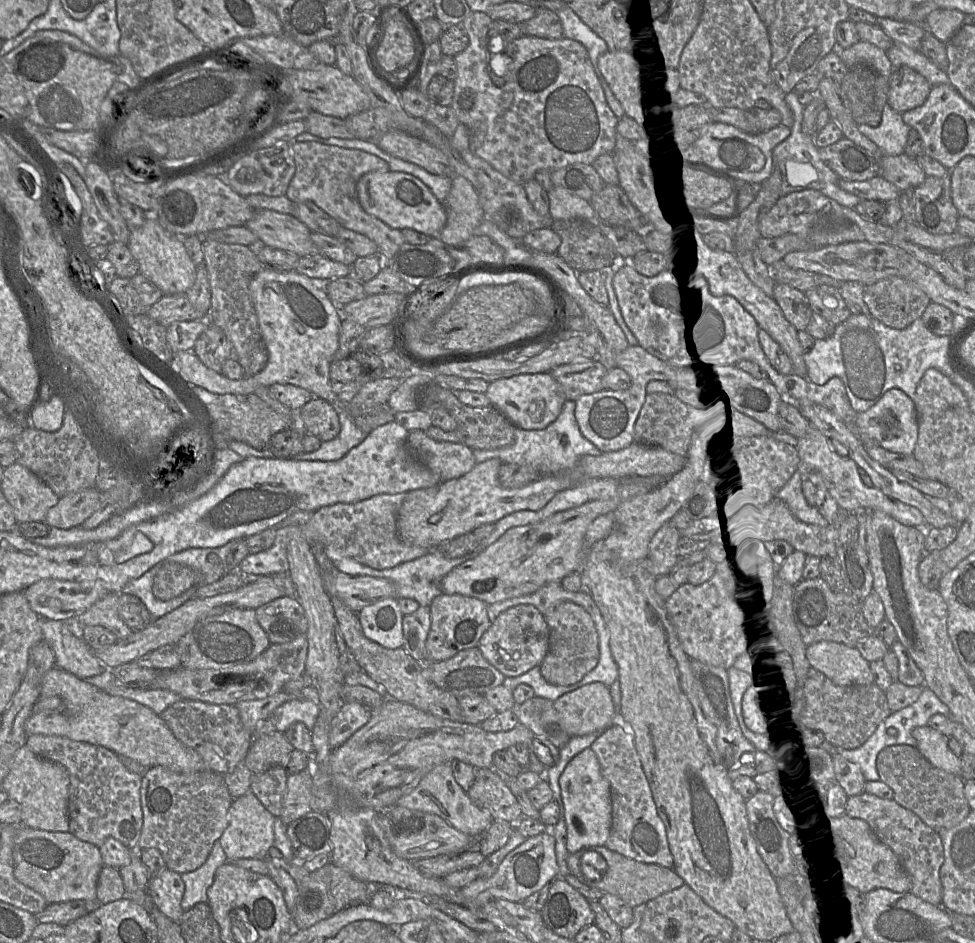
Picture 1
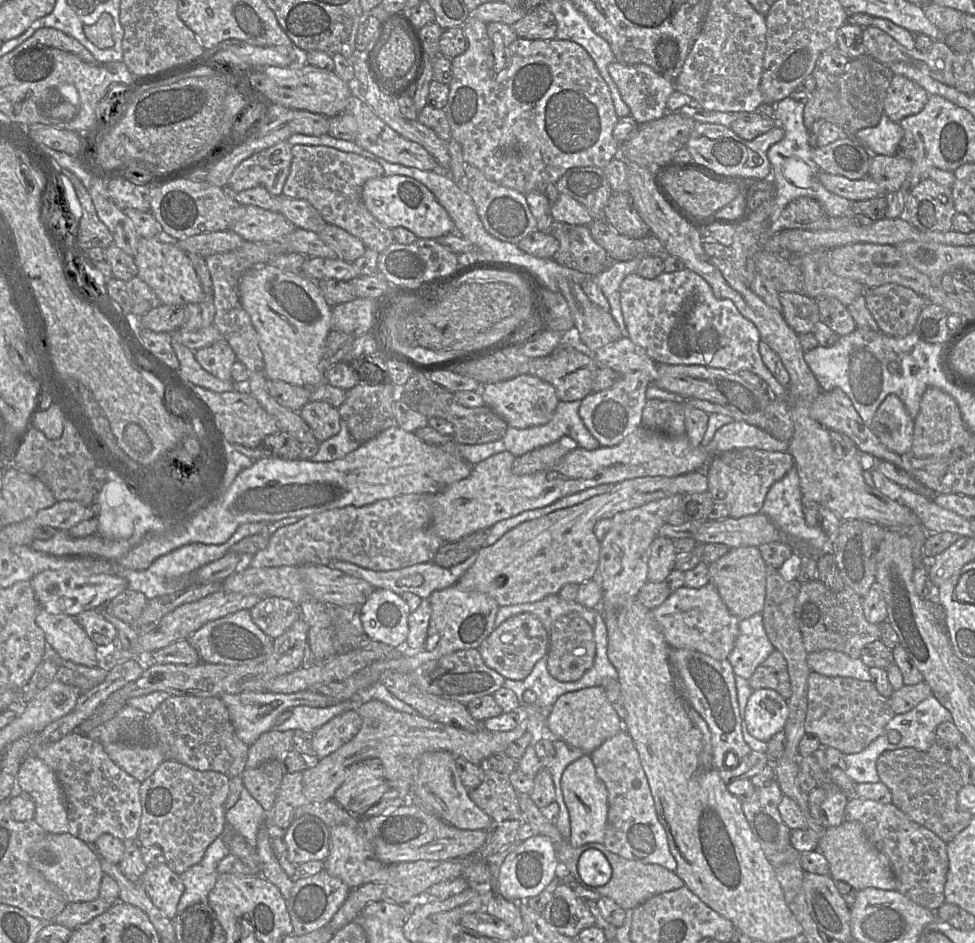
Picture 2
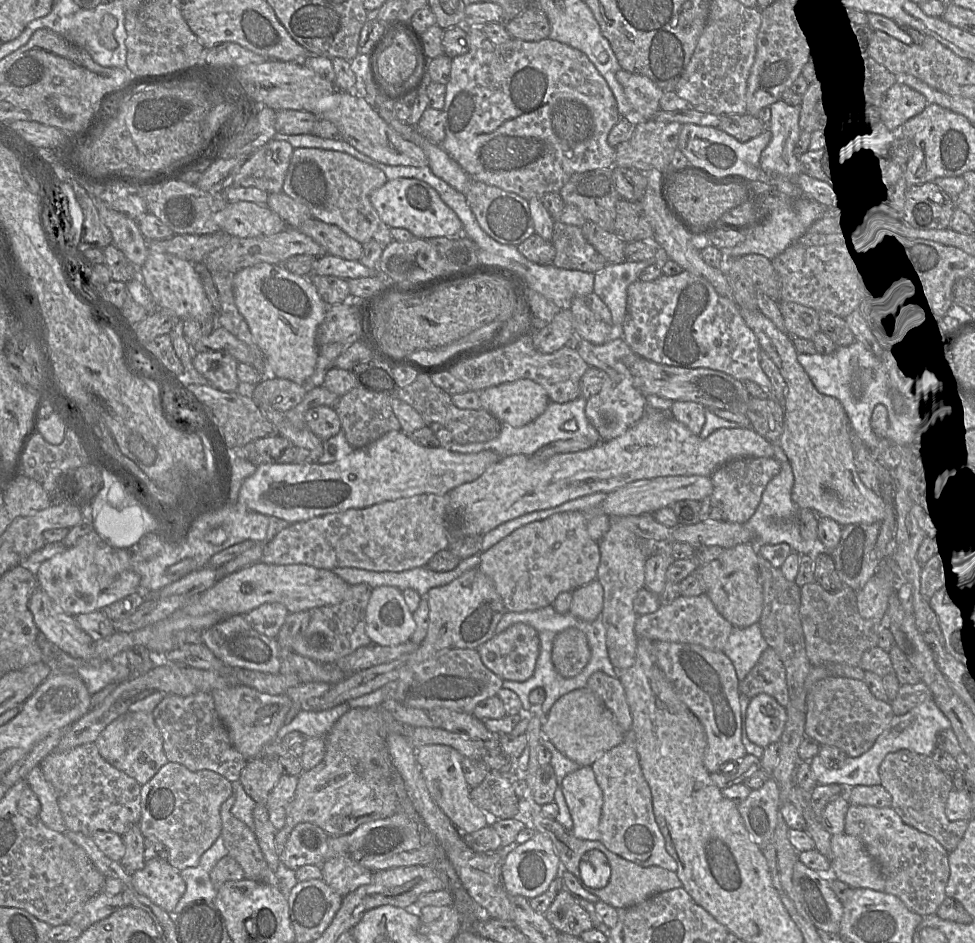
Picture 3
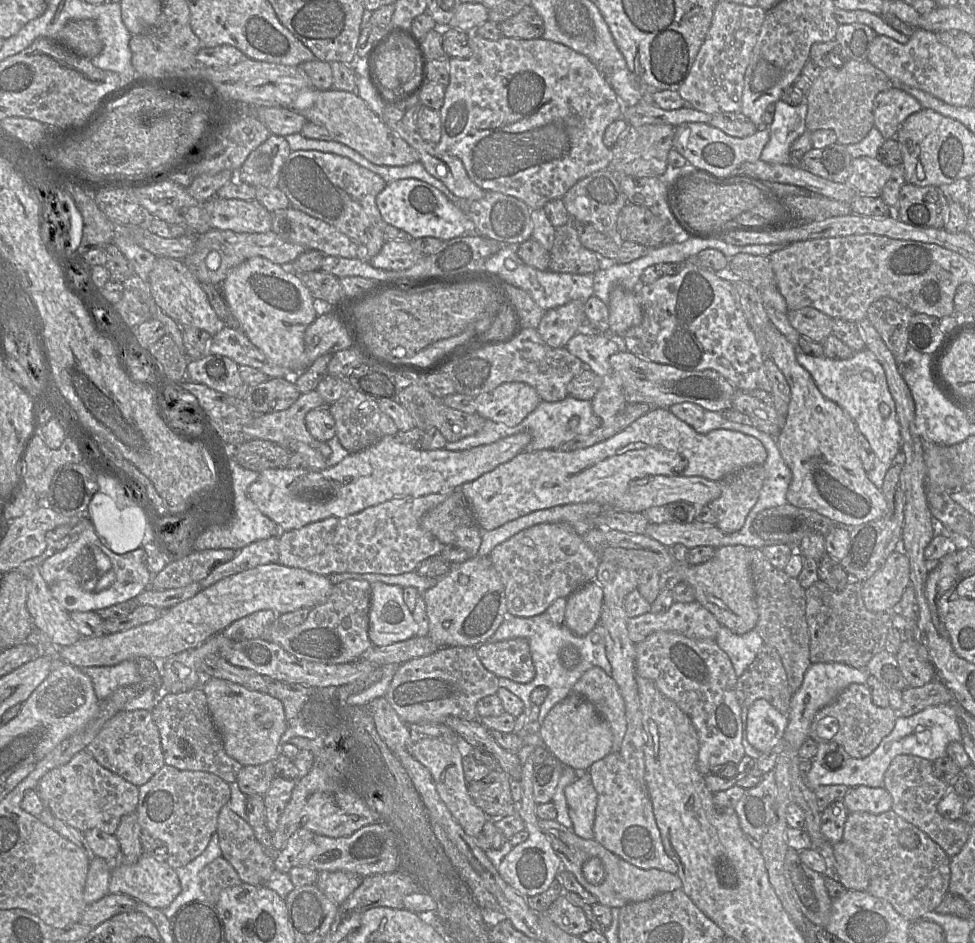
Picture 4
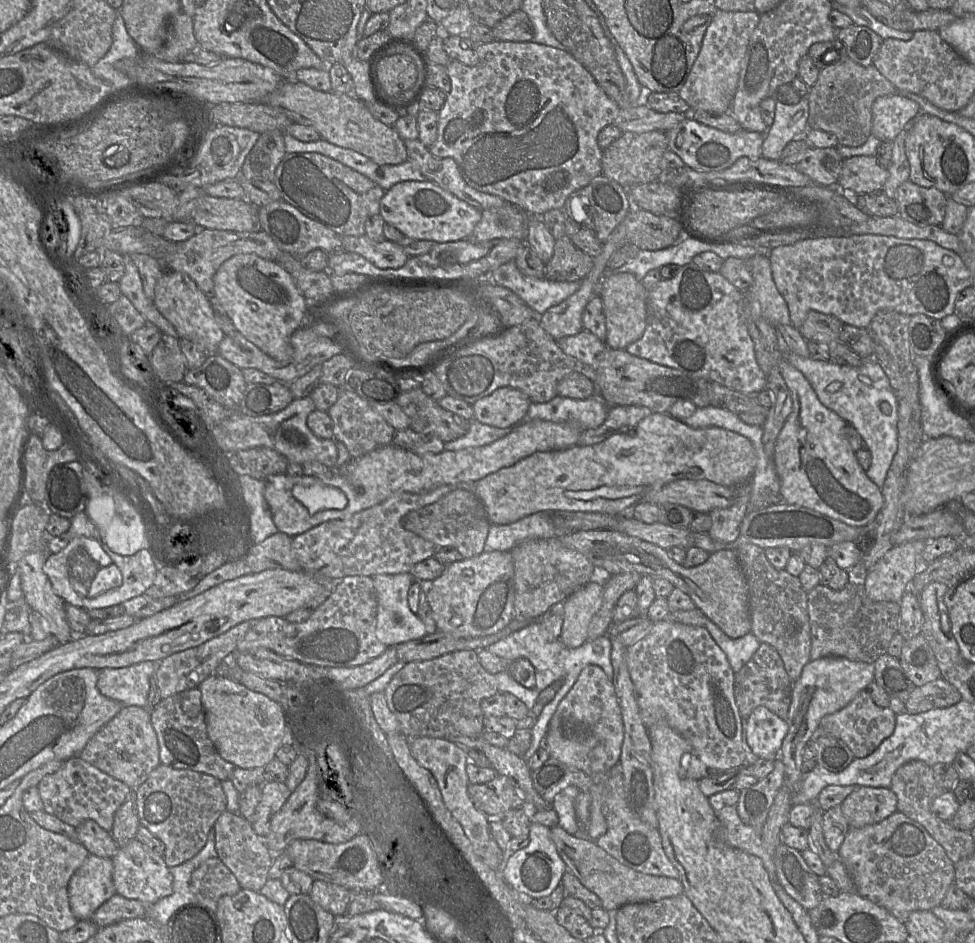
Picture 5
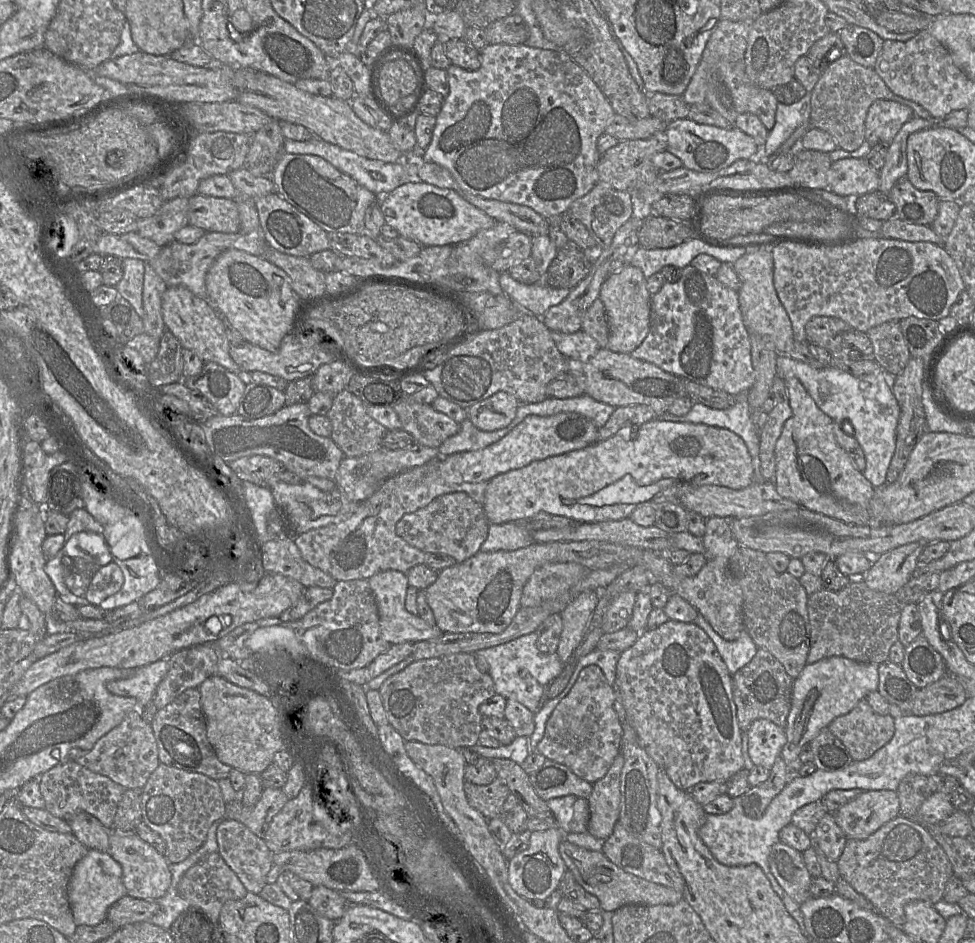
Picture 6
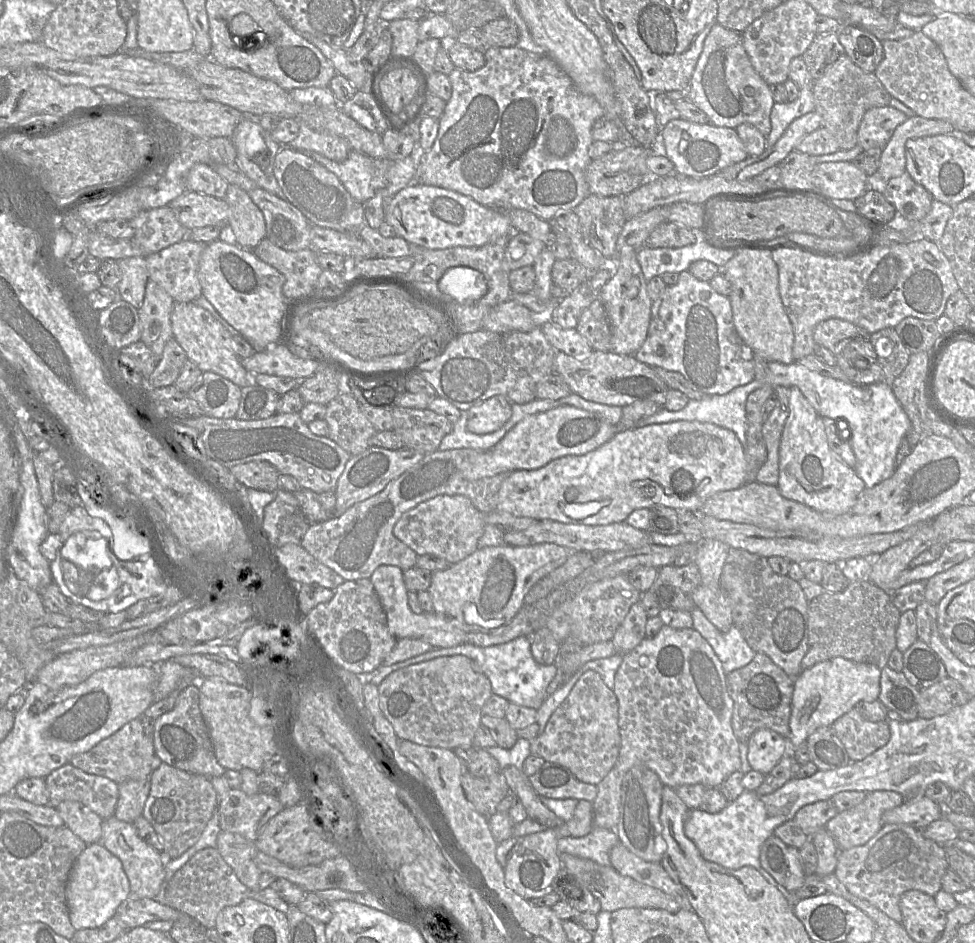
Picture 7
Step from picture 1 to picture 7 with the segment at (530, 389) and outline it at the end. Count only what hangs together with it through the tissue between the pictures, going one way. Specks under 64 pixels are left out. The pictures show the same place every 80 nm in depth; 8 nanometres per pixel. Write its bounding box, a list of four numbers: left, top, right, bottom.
[467,395,512,435]

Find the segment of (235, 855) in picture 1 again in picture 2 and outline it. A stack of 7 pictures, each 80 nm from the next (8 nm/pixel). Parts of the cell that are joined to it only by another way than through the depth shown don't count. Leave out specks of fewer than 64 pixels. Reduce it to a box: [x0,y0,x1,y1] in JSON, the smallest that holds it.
[225,788,268,848]

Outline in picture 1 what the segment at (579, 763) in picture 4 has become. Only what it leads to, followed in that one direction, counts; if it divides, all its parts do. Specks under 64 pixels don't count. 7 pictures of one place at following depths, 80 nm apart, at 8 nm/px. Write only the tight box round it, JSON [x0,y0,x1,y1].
[554,682,618,737]

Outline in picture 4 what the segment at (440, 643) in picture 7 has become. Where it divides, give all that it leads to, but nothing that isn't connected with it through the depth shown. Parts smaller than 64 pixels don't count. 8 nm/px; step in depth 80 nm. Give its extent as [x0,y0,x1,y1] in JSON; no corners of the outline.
[369,584,418,646]

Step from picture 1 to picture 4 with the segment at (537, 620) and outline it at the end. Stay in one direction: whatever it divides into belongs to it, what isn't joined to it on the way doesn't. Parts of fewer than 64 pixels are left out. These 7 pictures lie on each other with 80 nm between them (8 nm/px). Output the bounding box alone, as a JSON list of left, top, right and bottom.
[476,638,535,684]

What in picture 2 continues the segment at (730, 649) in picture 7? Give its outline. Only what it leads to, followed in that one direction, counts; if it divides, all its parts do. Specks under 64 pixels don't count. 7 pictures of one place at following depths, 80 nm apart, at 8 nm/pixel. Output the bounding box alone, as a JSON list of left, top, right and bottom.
[728,613,776,681]

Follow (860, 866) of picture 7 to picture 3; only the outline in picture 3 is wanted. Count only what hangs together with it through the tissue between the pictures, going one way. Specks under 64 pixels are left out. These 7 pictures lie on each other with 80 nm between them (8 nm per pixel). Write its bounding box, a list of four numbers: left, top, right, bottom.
[844,805,950,914]

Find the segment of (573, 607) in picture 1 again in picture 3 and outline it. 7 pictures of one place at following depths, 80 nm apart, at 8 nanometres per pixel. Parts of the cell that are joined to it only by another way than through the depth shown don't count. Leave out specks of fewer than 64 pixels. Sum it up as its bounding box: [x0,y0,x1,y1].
[552,627,591,678]

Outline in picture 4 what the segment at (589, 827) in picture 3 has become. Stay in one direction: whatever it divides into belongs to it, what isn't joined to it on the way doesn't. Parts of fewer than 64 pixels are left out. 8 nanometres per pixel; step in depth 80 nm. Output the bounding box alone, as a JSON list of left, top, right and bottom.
[565,772,598,839]

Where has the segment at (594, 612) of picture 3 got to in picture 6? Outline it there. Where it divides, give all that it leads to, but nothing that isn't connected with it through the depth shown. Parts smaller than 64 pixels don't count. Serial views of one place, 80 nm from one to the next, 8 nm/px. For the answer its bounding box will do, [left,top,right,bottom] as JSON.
[557,590,597,664]

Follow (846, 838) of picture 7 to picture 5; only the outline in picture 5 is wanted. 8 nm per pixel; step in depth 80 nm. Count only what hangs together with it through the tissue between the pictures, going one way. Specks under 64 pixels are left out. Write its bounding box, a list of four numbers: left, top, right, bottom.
[841,787,897,827]

